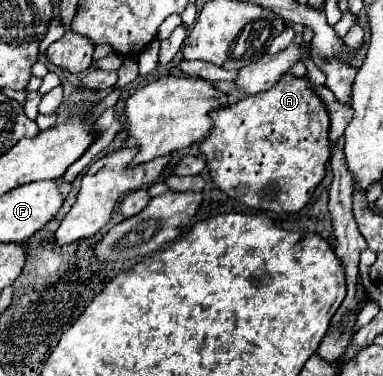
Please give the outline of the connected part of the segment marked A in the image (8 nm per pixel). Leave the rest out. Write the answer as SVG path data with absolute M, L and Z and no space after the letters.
M286 73L272 89L250 95L242 101L212 111L214 129L200 143L206 155L206 165L214 183L232 199L258 211L298 213L314 195L314 189L324 179L326 163L330 159L330 117L324 101L314 93L310 81Z

